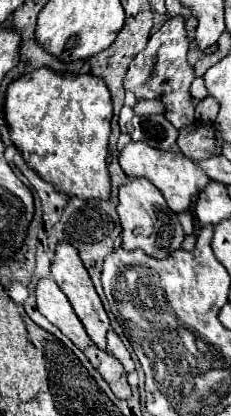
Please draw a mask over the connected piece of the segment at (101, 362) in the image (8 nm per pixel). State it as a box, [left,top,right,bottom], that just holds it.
[85,351,131,399]

